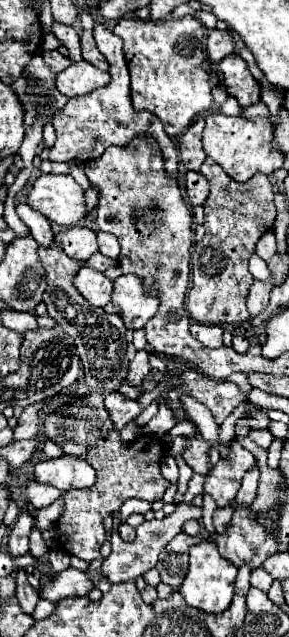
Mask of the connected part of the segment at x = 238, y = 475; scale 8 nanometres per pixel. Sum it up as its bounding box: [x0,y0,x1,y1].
[205,439,255,507]

